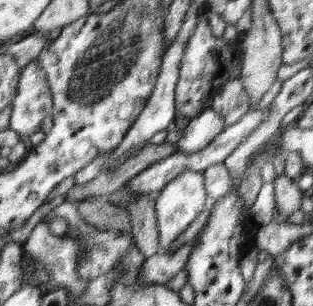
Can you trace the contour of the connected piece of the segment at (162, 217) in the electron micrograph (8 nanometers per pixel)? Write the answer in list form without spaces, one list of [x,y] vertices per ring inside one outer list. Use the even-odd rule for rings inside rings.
[[[181,172],[161,192],[155,195],[155,210],[159,229],[159,252],[167,253],[175,239],[181,236],[187,226],[210,204],[204,186],[202,172]]]

